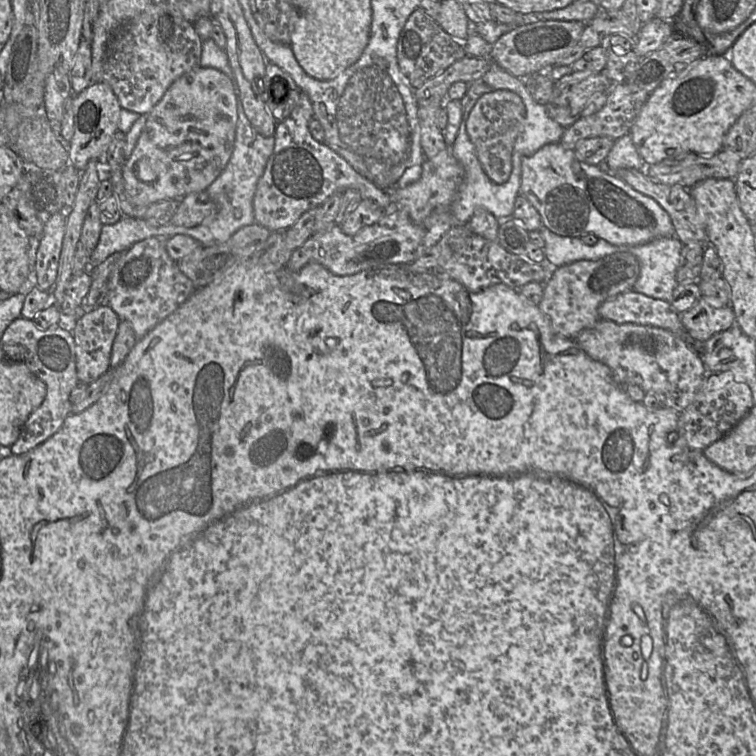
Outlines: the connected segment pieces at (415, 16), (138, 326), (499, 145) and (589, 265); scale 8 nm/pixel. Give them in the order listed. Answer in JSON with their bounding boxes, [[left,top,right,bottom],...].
[[397,7,467,89],[107,237,198,338],[466,90,526,184],[538,249,639,339]]

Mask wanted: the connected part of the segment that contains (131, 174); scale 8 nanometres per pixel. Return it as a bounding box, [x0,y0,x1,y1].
[123,65,237,206]

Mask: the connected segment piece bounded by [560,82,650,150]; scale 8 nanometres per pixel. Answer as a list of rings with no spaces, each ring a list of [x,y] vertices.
[[[626,82],[613,83],[603,108],[594,114],[581,117],[573,125],[566,128],[560,139],[560,144],[567,149],[574,150],[576,144],[583,139],[610,137],[617,140],[626,134],[630,134],[630,130],[636,122],[649,95],[637,87],[629,86]]]

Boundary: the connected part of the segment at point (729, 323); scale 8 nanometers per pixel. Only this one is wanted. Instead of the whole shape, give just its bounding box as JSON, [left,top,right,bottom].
[679,298,736,345]

